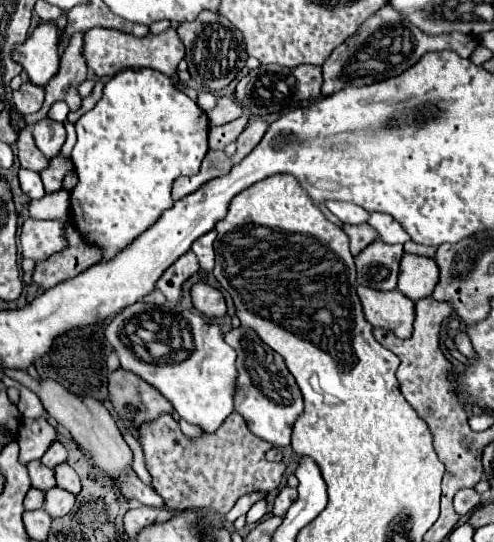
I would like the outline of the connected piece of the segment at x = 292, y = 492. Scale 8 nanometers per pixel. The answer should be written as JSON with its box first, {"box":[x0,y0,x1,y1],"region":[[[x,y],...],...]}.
{"box":[273,487,297,517],"region":[[[283,487],[283,489],[279,491],[279,495],[277,495],[277,499],[275,499],[273,515],[281,515],[281,517],[283,517],[283,515],[287,513],[287,509],[293,505],[295,497],[297,497],[297,489],[293,489],[293,487]]]}

